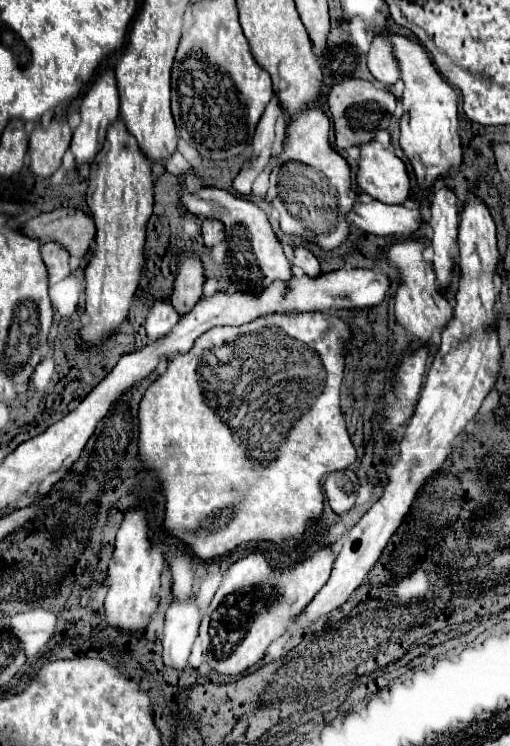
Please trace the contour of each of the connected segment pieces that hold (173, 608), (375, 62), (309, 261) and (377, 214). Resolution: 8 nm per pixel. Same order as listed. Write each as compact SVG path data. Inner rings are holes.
M190 596L186 600L172 600L166 610L164 624L164 664L182 670L188 662L192 644L196 640L200 626L200 610L196 606L196 598Z
M374 38L368 52L368 68L372 76L382 82L386 88L398 82L400 70L396 70L396 62L392 62L392 46L384 42L384 38Z
M294 246L294 266L298 266L304 274L316 278L316 274L320 274L320 264L316 260L316 256L304 248L304 246Z
M372 200L368 204L354 204L348 212L348 222L374 236L414 236L422 224L422 218L416 208L388 206Z

